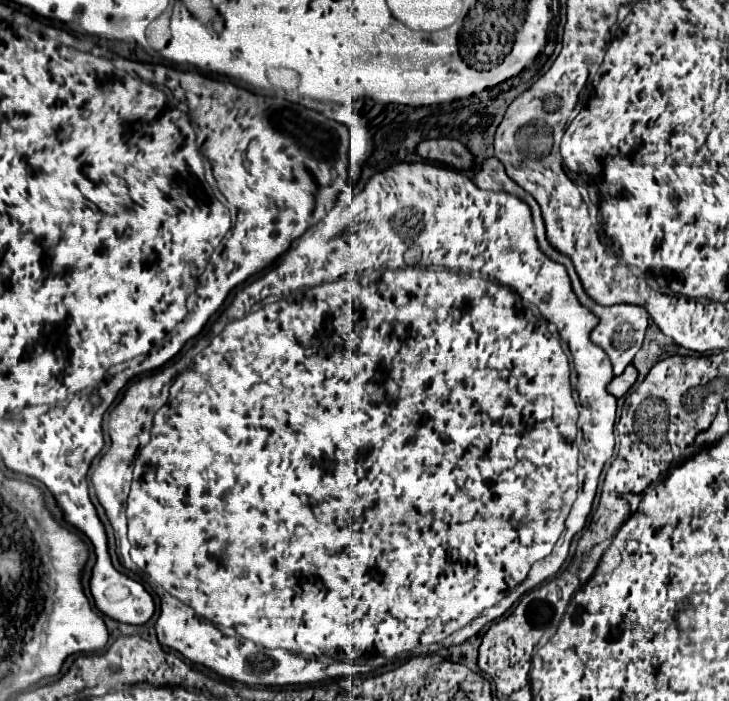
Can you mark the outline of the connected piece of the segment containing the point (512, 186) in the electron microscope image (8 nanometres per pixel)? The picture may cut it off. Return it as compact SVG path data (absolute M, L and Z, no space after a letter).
M487 158L483 164L481 164L481 170L477 172L475 176L475 184L483 190L505 190L509 194L515 194L519 196L523 202L529 202L529 200L535 200L531 194L527 194L519 184L515 184L507 174L505 174L505 168L503 164L497 160L497 158Z

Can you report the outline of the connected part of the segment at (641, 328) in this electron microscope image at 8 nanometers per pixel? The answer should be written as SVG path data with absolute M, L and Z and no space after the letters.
M577 276L577 298L579 298L579 302L581 302L585 308L589 308L589 310L599 318L599 324L591 330L591 342L597 344L597 346L601 346L601 348L607 352L607 356L609 356L609 360L611 360L611 364L613 364L613 374L619 376L619 374L631 364L633 356L639 352L639 348L641 348L641 344L643 344L643 334L645 334L647 318L649 318L649 316L645 314L645 310L641 310L639 306L633 306L633 304L603 306L603 304L591 300L591 298L585 294L585 290L583 290L581 282L579 282L579 276Z

